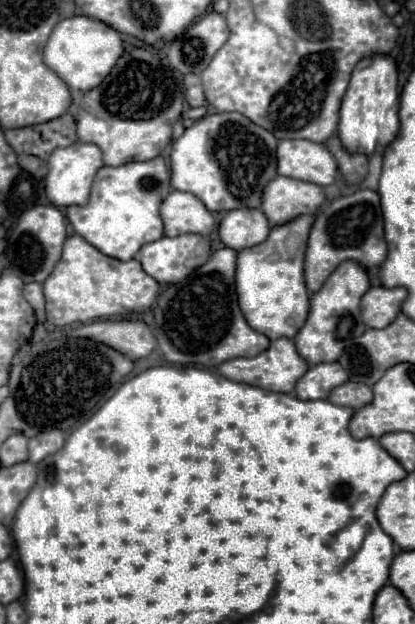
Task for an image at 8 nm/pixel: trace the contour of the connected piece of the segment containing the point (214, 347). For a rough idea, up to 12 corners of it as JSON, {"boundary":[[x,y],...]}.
{"boundary":[[222,247],[154,307],[166,361],[208,369],[270,341],[238,307]]}

